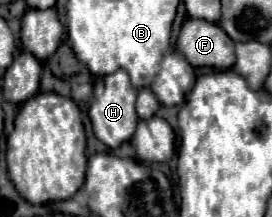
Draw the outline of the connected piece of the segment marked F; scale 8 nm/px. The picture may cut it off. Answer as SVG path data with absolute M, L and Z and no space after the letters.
M185 20L177 38L177 50L187 58L191 66L213 66L213 68L231 68L235 64L235 44L227 34L223 34L223 28L211 22L203 20Z

